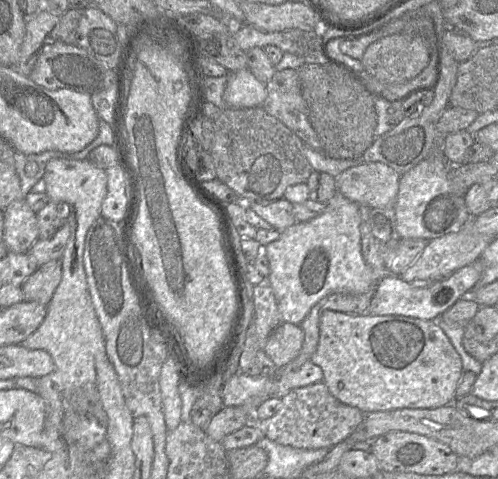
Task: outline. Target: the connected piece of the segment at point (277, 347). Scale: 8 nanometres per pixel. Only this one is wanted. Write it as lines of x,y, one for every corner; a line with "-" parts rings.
281,322
264,343
263,352
277,369
293,361
304,343
304,332
299,325

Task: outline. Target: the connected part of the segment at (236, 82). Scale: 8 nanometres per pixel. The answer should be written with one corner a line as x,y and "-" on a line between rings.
248,68
228,73
223,94
226,108
261,107
266,97
266,84
260,82

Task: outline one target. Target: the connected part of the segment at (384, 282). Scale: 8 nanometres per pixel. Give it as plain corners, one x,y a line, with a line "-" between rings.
477,260
438,280
406,282
400,276
387,274
376,285
367,313
374,316
393,315
435,321
460,299
470,295
478,284
481,273
482,265

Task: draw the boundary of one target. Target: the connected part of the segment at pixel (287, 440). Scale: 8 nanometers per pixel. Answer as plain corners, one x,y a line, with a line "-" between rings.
323,382
291,390
280,398
280,409
269,419
251,417
249,424
259,429
264,437
283,446
298,449
331,448
346,440
362,423
364,415
359,409
345,405
331,395

